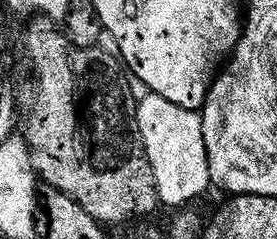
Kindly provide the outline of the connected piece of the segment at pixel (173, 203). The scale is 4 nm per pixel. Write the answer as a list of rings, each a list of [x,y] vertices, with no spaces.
[[[153,93],[143,94],[137,100],[133,112],[138,135],[142,138],[142,148],[148,157],[148,165],[152,165],[159,204],[167,203],[173,209],[189,204],[186,203],[189,199],[196,198],[205,187],[211,186],[201,114],[168,101],[168,97]]]

